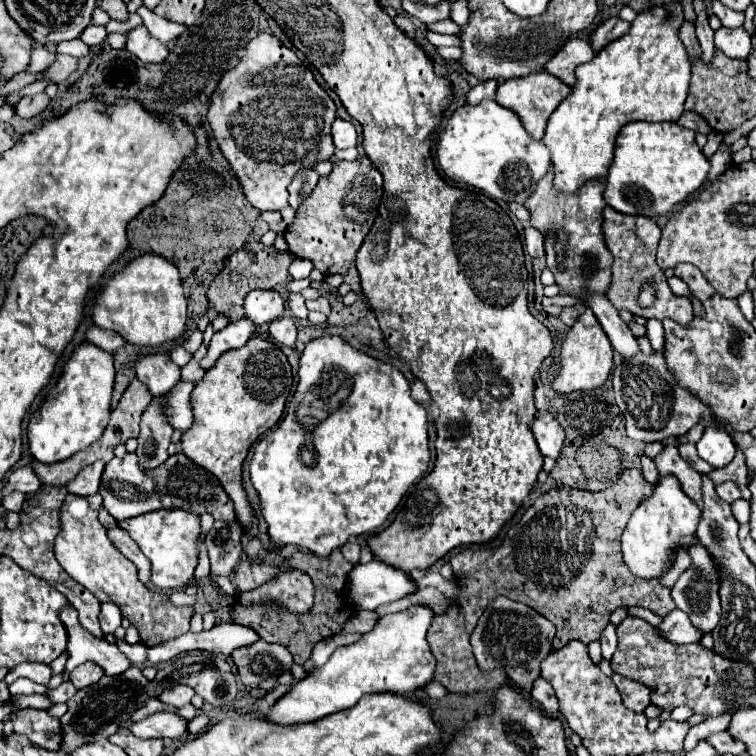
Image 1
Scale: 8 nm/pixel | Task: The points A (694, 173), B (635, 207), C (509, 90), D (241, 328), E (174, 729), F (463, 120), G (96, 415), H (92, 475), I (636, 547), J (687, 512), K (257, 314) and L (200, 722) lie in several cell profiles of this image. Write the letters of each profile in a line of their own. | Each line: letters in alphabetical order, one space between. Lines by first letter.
A B
C
D
E
F
G
H
I J
K
L

